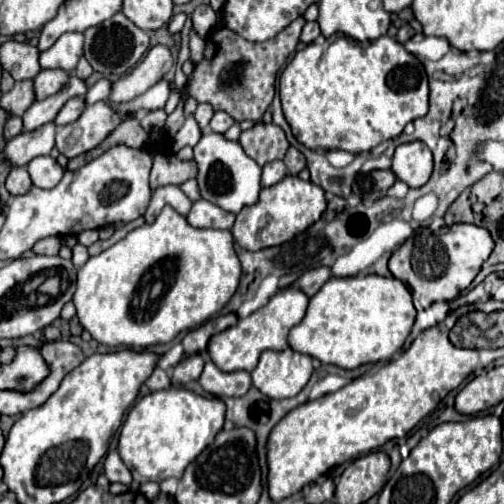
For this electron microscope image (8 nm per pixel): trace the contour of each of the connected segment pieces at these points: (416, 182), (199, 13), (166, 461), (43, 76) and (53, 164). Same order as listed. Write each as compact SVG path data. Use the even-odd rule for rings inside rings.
M421 141L403 143L395 149L391 171L409 187L421 187L433 173L433 155Z
M199 5L193 11L193 27L205 39L217 27L217 11L211 5Z
M171 387L141 397L129 411L121 435L119 455L129 467L133 481L161 483L169 477L181 479L185 467L213 443L225 421L225 403L219 397L195 395L187 389Z
M43 69L39 71L39 75L33 79L33 91L35 91L35 99L47 99L49 95L55 95L69 79L67 71L59 71L59 69Z
M49 155L45 157L37 157L33 159L29 165L27 165L27 171L31 175L31 181L35 187L41 187L41 189L53 189L61 177L63 177L63 169L57 165L57 161Z

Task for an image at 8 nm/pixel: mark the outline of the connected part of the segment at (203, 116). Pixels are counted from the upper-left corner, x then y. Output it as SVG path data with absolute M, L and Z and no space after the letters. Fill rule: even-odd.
M199 103L197 111L195 111L195 119L197 119L197 123L199 123L201 129L207 131L207 125L209 125L213 113L215 113L215 111L213 111L213 107L211 107L209 103Z

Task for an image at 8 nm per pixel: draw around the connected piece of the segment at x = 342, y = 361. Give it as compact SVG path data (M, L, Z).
M381 275L331 277L321 291L309 299L303 321L289 333L289 347L319 359L321 363L355 369L363 363L391 359L409 337L413 321L415 307L411 293L399 279Z

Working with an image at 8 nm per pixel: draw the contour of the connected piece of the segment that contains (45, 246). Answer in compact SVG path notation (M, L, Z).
M65 235L65 237L45 237L41 241L35 243L33 247L33 253L37 255L59 255L59 249L63 245L69 245L69 247L75 247L77 245L77 237L73 235Z

